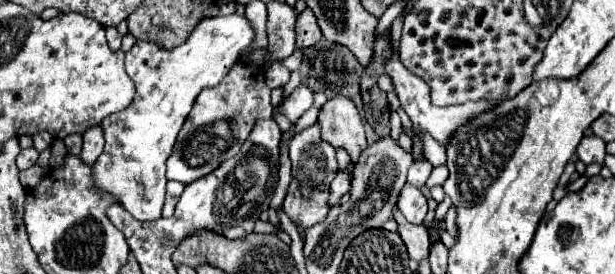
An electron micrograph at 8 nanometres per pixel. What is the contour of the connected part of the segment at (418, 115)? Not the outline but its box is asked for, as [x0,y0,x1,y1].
[385,53,509,149]

